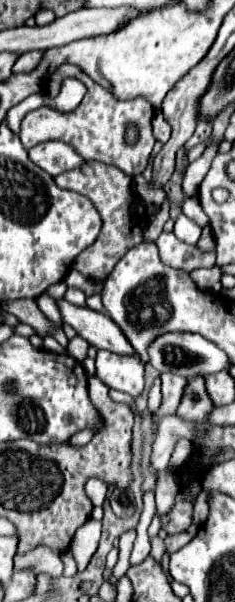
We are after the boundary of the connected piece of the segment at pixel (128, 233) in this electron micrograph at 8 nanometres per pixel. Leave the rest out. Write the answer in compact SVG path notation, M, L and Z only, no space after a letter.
M85 162L81 168L55 176L55 182L61 188L69 188L73 192L87 196L101 214L101 220L103 220L101 234L87 250L83 250L83 254L79 254L79 258L75 260L75 268L87 278L103 282L111 274L115 264L123 258L123 254L131 246L145 240L143 230L147 226L147 214L145 214L145 206L131 192L133 178L121 172L117 166L109 166L103 162Z

